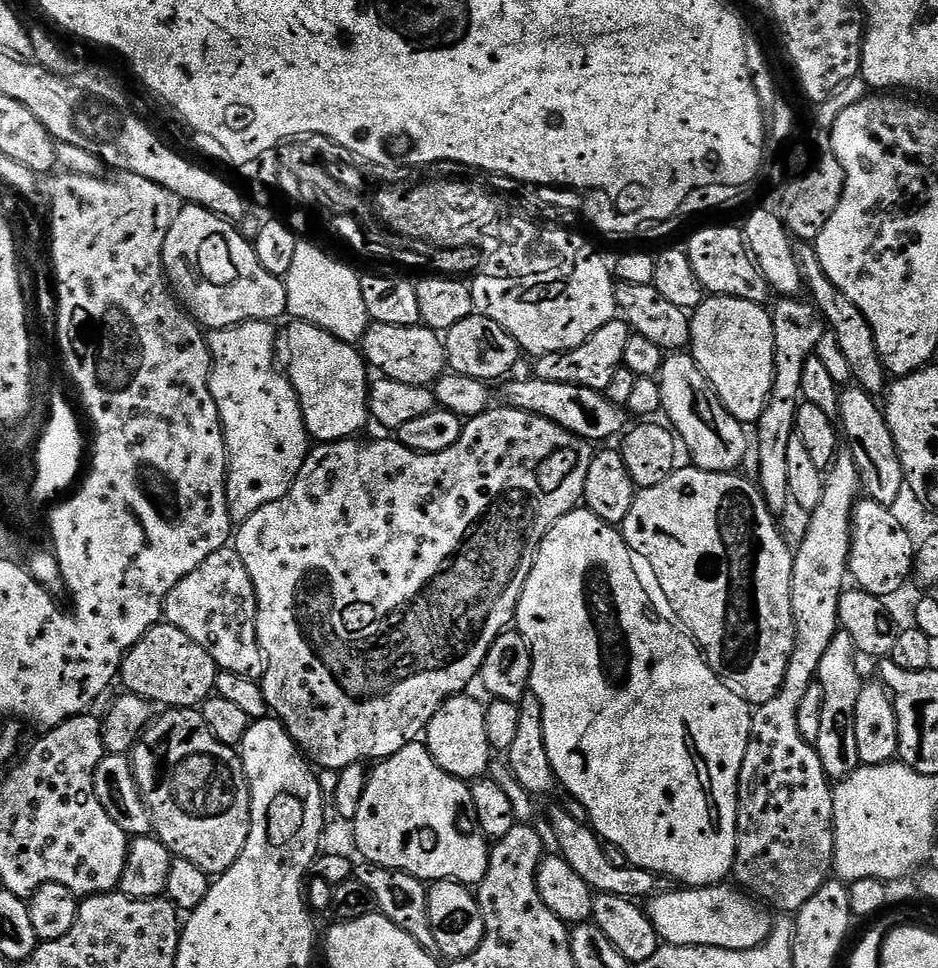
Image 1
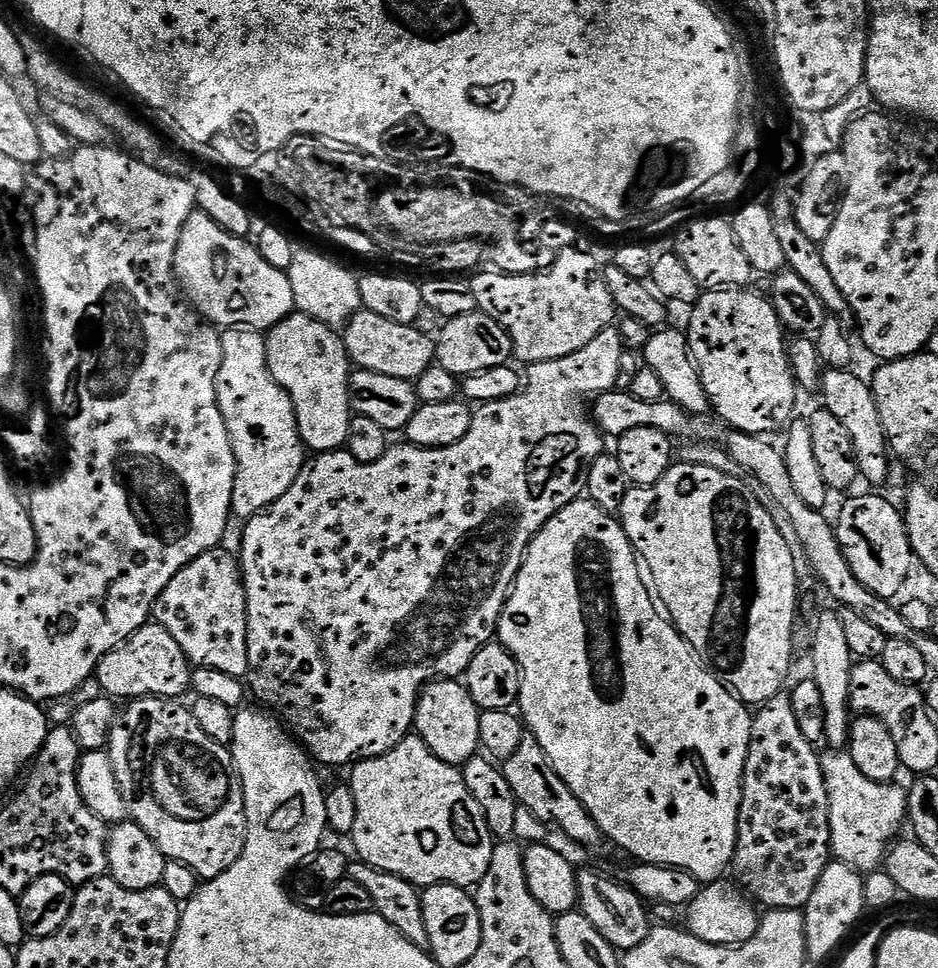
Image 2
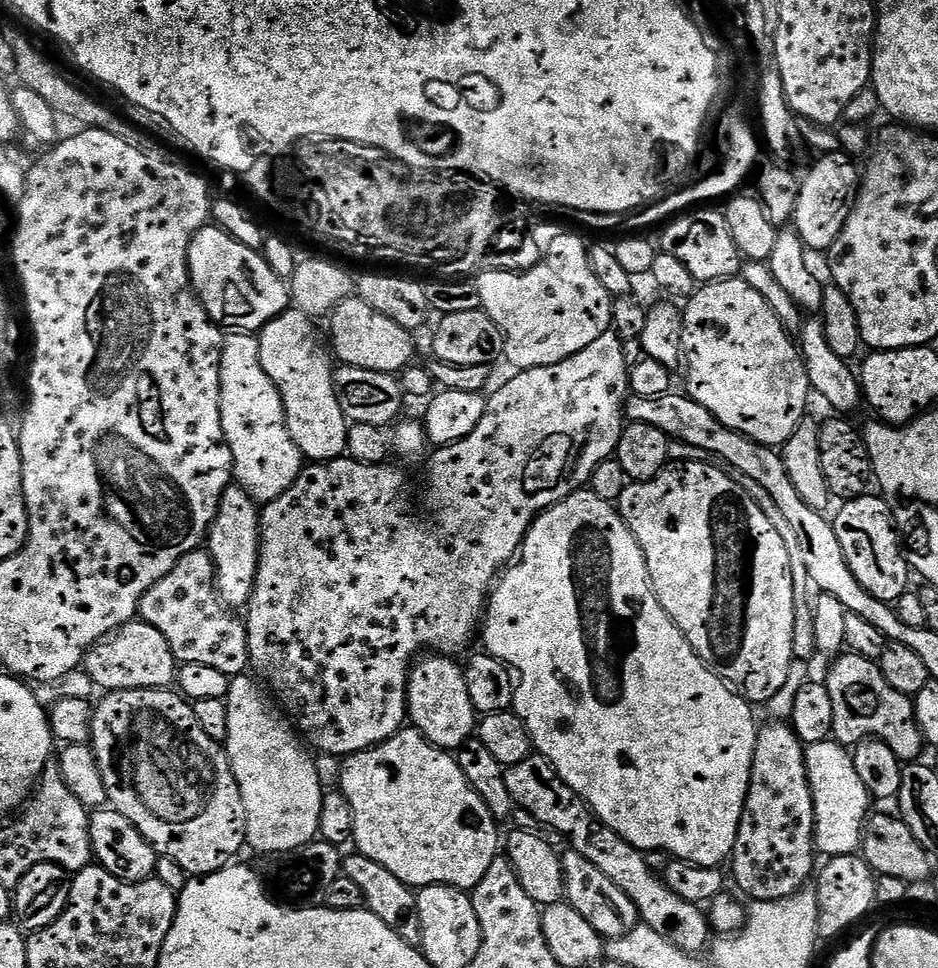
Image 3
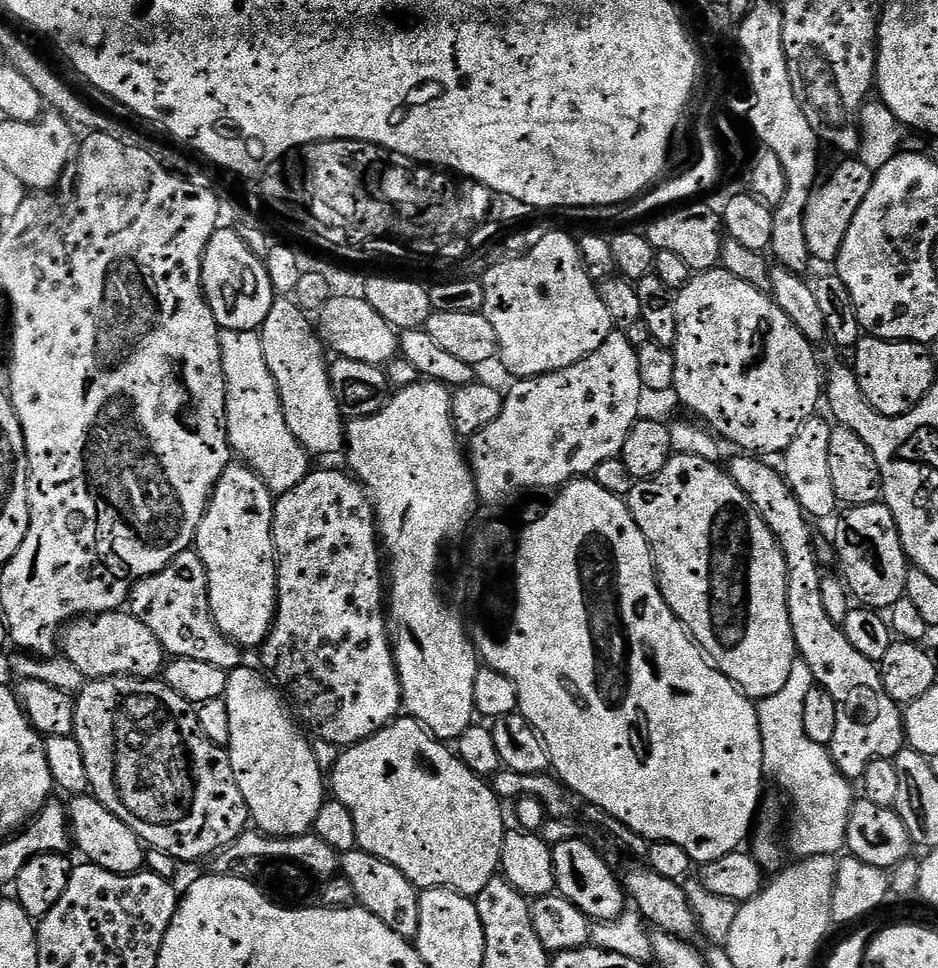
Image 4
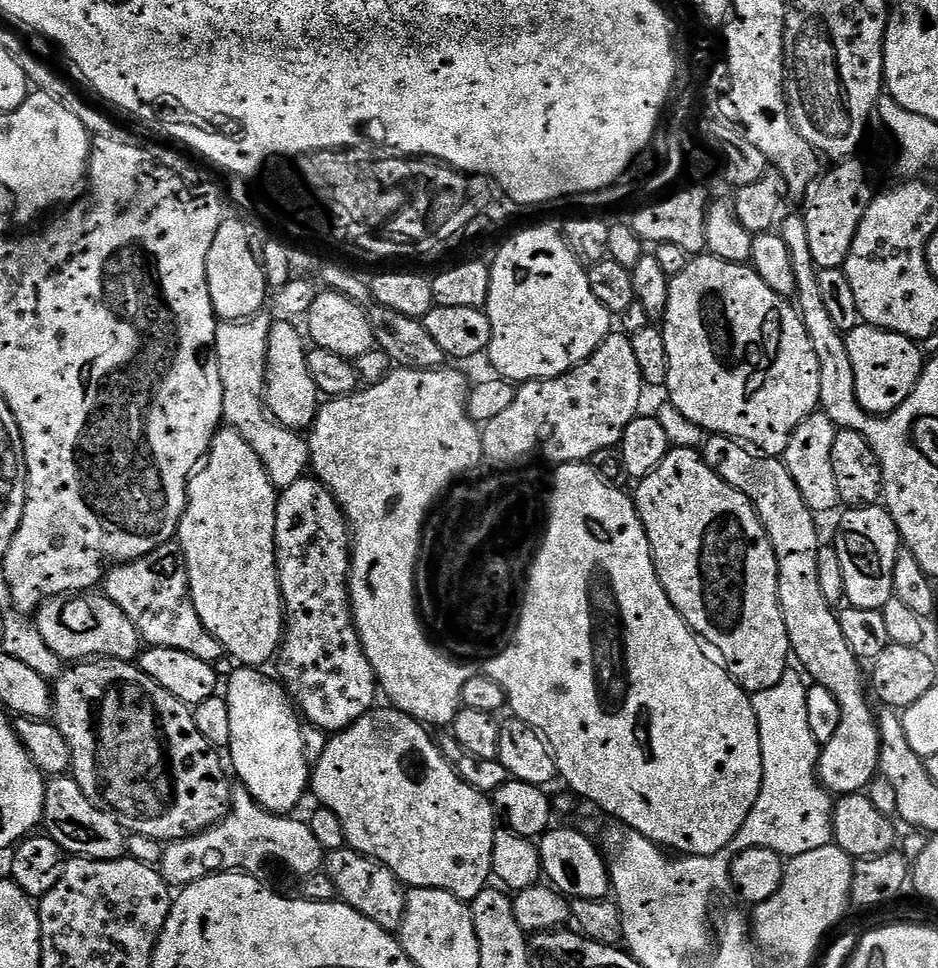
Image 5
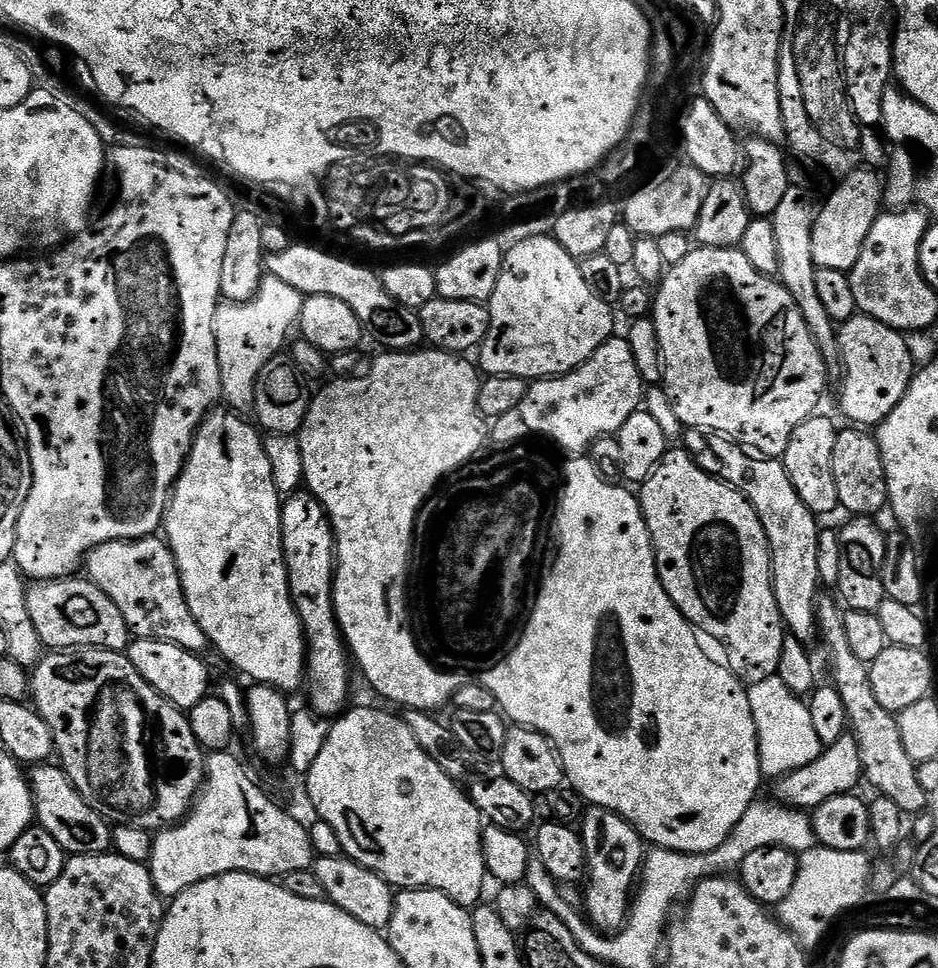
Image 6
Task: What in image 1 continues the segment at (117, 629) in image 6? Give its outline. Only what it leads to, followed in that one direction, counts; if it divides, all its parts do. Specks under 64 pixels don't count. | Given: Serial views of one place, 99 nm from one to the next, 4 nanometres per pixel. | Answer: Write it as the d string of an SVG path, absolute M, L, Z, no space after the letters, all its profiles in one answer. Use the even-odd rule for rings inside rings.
M163 622L155 624L138 643L124 656L118 669L119 683L124 683L129 693L140 696L143 700L151 700L153 705L169 708L195 708L213 695L216 685L216 663L178 626L170 626Z

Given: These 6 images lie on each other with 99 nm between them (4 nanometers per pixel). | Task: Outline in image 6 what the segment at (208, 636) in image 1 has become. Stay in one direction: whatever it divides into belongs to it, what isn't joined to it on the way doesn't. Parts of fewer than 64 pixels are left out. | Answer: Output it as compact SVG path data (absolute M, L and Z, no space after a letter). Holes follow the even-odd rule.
M146 536L143 540L99 544L88 551L86 576L118 606L118 610L122 610L122 618L135 639L170 642L197 654L209 651L208 635L198 626L186 602L176 559L163 539Z

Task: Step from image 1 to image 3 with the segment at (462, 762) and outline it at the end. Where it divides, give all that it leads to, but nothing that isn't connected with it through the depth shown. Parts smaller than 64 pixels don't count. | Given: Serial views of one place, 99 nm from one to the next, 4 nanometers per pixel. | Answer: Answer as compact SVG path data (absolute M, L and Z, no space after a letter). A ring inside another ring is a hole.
M428 654L417 659L408 673L408 716L411 727L436 748L455 750L473 739L478 728L478 713L466 690L463 667L451 656Z

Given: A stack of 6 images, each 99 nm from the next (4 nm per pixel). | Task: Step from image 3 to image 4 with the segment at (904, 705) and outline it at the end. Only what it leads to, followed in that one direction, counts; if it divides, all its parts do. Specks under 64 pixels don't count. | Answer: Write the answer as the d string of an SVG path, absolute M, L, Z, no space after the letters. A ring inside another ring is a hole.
M736 455L740 456L726 464L726 471L760 511L760 517L774 534L784 555L788 571L786 606L799 659L810 666L813 681L827 688L838 706L838 727L830 745L832 761L845 778L859 781L872 760L892 760L905 747L901 705L886 694L877 661L862 658L862 654L850 646L843 627L826 618L826 610L822 607L822 565L817 545L812 545L813 525L804 515L798 498L794 498L787 480L759 455Z

